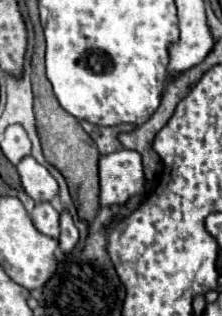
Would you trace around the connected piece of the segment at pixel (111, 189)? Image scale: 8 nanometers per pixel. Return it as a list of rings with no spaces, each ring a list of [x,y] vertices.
[[[125,148],[99,158],[99,178],[101,178],[99,194],[101,208],[121,206],[131,196],[141,194],[147,186],[141,154]]]

